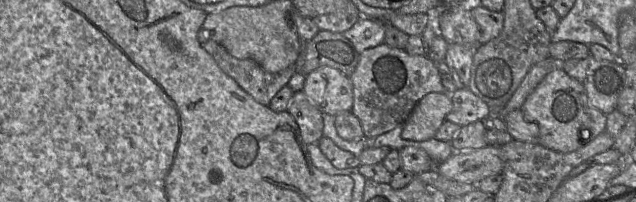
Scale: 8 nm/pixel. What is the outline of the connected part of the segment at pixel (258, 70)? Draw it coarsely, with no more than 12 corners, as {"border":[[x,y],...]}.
{"border":[[202,28],[198,40],[225,74],[267,107],[297,72],[237,59]]}

